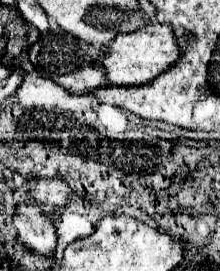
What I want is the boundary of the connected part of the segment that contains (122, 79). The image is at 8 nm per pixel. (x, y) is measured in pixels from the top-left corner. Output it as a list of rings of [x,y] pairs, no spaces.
[[[151,21],[145,29],[117,35],[113,43],[107,47],[107,57],[103,61],[107,69],[107,79],[113,85],[123,85],[123,87],[135,87],[153,81],[157,75],[167,71],[171,65],[175,65],[181,57],[181,49],[175,39],[175,31],[167,23],[157,23]]]

